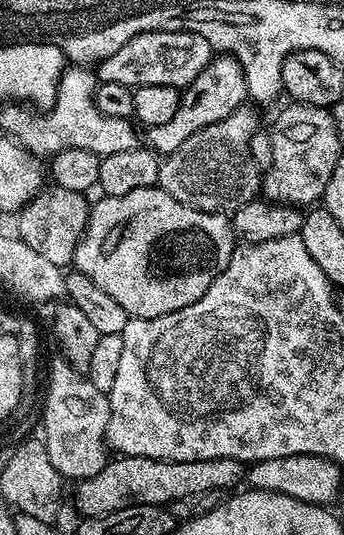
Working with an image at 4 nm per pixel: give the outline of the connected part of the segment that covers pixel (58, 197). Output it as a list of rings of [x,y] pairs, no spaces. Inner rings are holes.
[[[57,185],[40,190],[22,210],[18,211],[18,237],[22,238],[25,244],[29,244],[33,252],[45,256],[49,264],[60,268],[70,267],[75,257],[75,250],[79,247],[79,241],[83,239],[83,234],[87,230],[89,221],[87,200],[89,200],[87,194],[69,192],[69,188]]]

